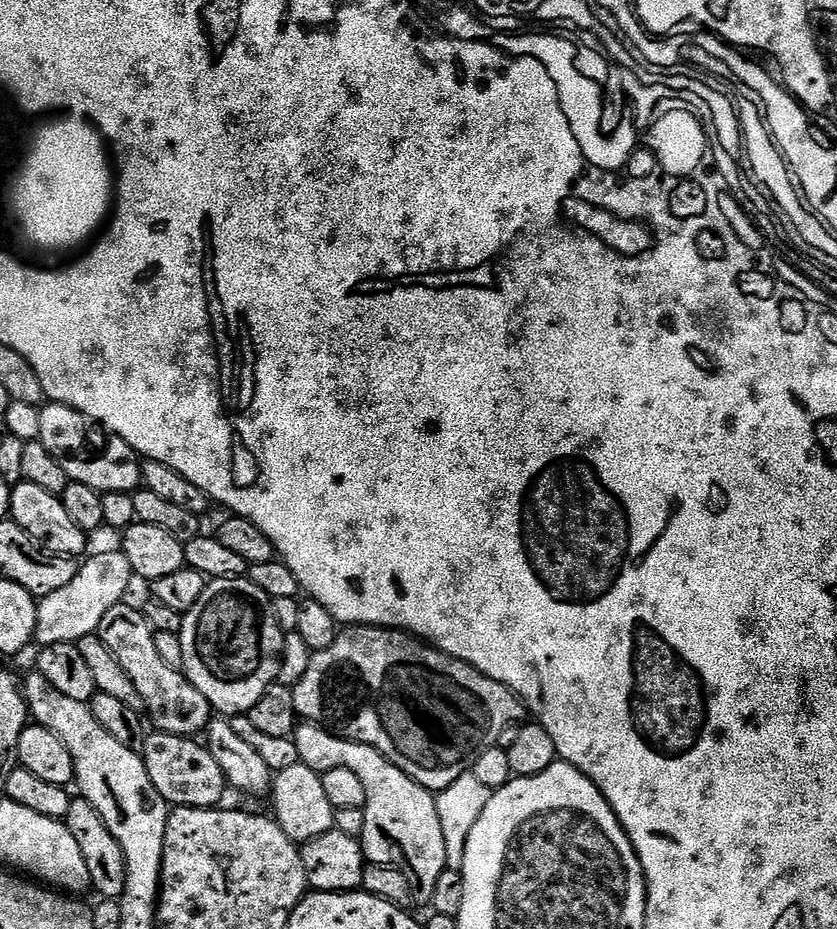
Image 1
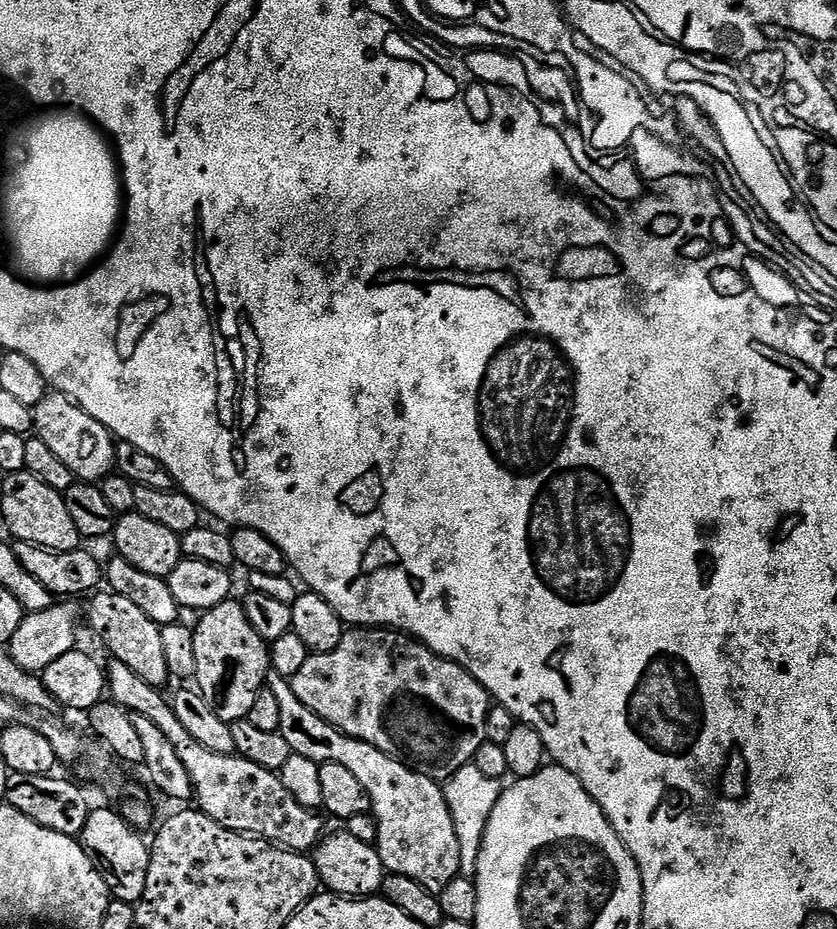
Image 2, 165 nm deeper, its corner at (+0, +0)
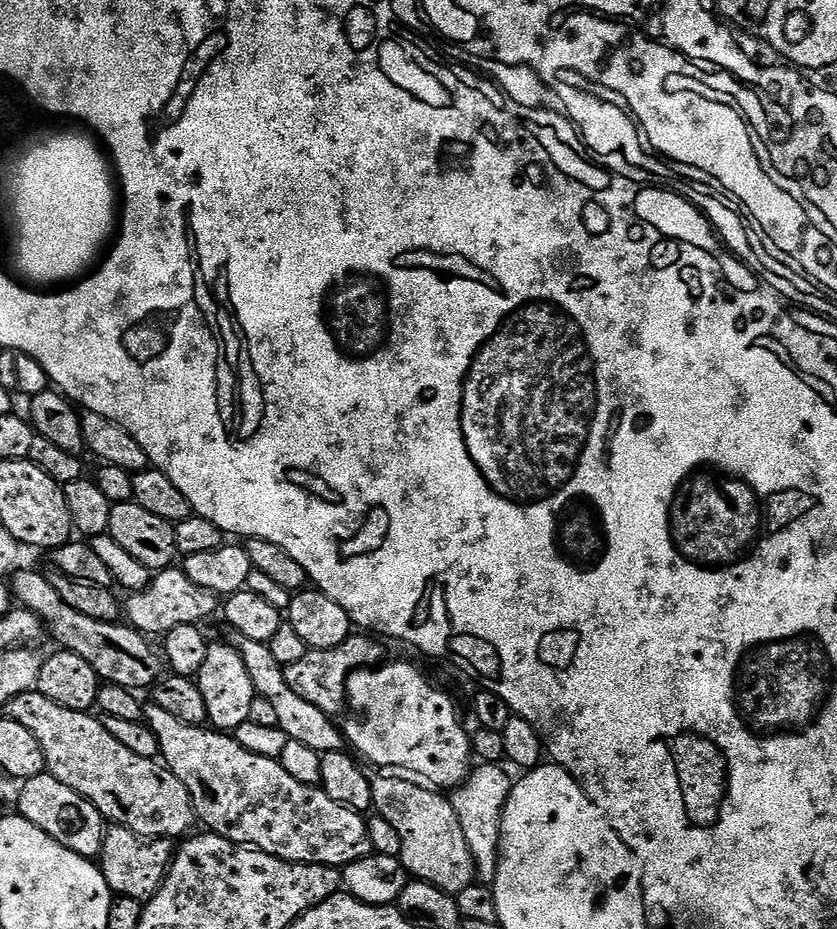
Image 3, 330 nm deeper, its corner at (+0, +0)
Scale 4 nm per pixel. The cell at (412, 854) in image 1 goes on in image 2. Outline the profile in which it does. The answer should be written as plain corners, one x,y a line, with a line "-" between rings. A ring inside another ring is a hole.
280,678
271,685
272,692
277,696
278,706
281,710
281,724
279,732
286,742
290,742
293,753
302,758
310,758
316,764
329,764
338,762
338,766
346,766
357,776
358,782
366,786
366,794
372,799
371,815
376,818
378,826
378,838
375,849
380,853
385,869
391,875
414,878
414,882
422,882
426,890
439,893
450,886
450,882
460,875
460,855
458,854
458,834
454,834
454,818
450,818
450,806
446,806
444,789
439,783
422,774
418,774
412,768
407,768
402,762
398,762
390,754
378,750
361,740
355,740
345,732
339,732
333,724
327,724
314,710
310,710
294,694
291,683
287,679

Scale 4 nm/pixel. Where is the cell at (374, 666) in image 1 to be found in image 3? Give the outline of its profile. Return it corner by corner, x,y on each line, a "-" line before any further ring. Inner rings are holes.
353,634
346,638
346,642
342,642
342,646
334,646
330,650
309,650
302,658
298,658
298,662
284,668
284,677
294,694
306,698
310,706
318,706
318,710
322,710
329,718
336,718
346,708
350,673
358,668
379,665
385,659
384,648
379,642
372,634

